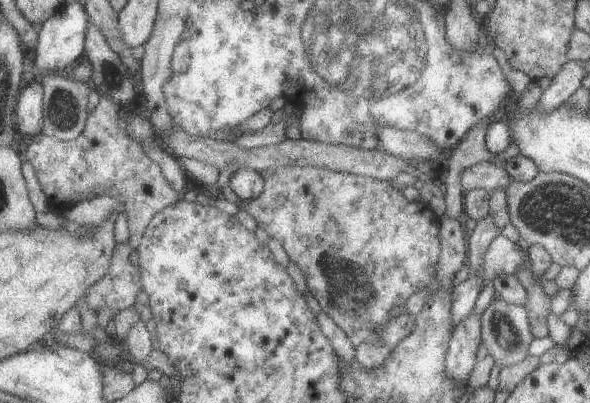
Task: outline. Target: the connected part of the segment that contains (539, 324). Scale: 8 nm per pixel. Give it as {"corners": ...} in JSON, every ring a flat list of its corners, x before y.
{"corners":[[527,268,518,270,515,275,523,285,527,295,524,307,532,338,548,336,546,316,550,311,551,297,543,291,543,287,539,282,535,281,531,271,529,272]]}

